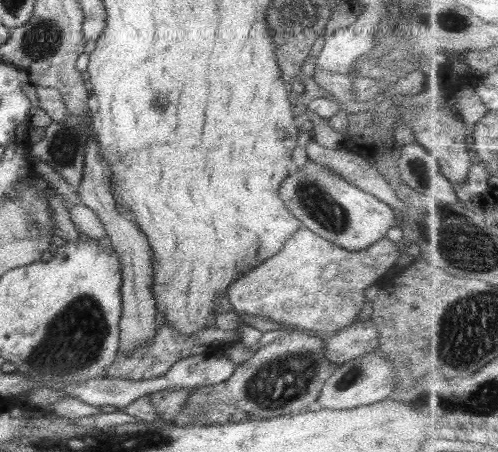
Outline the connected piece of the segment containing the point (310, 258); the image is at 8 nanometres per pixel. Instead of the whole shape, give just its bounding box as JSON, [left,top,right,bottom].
[227,226,413,335]

